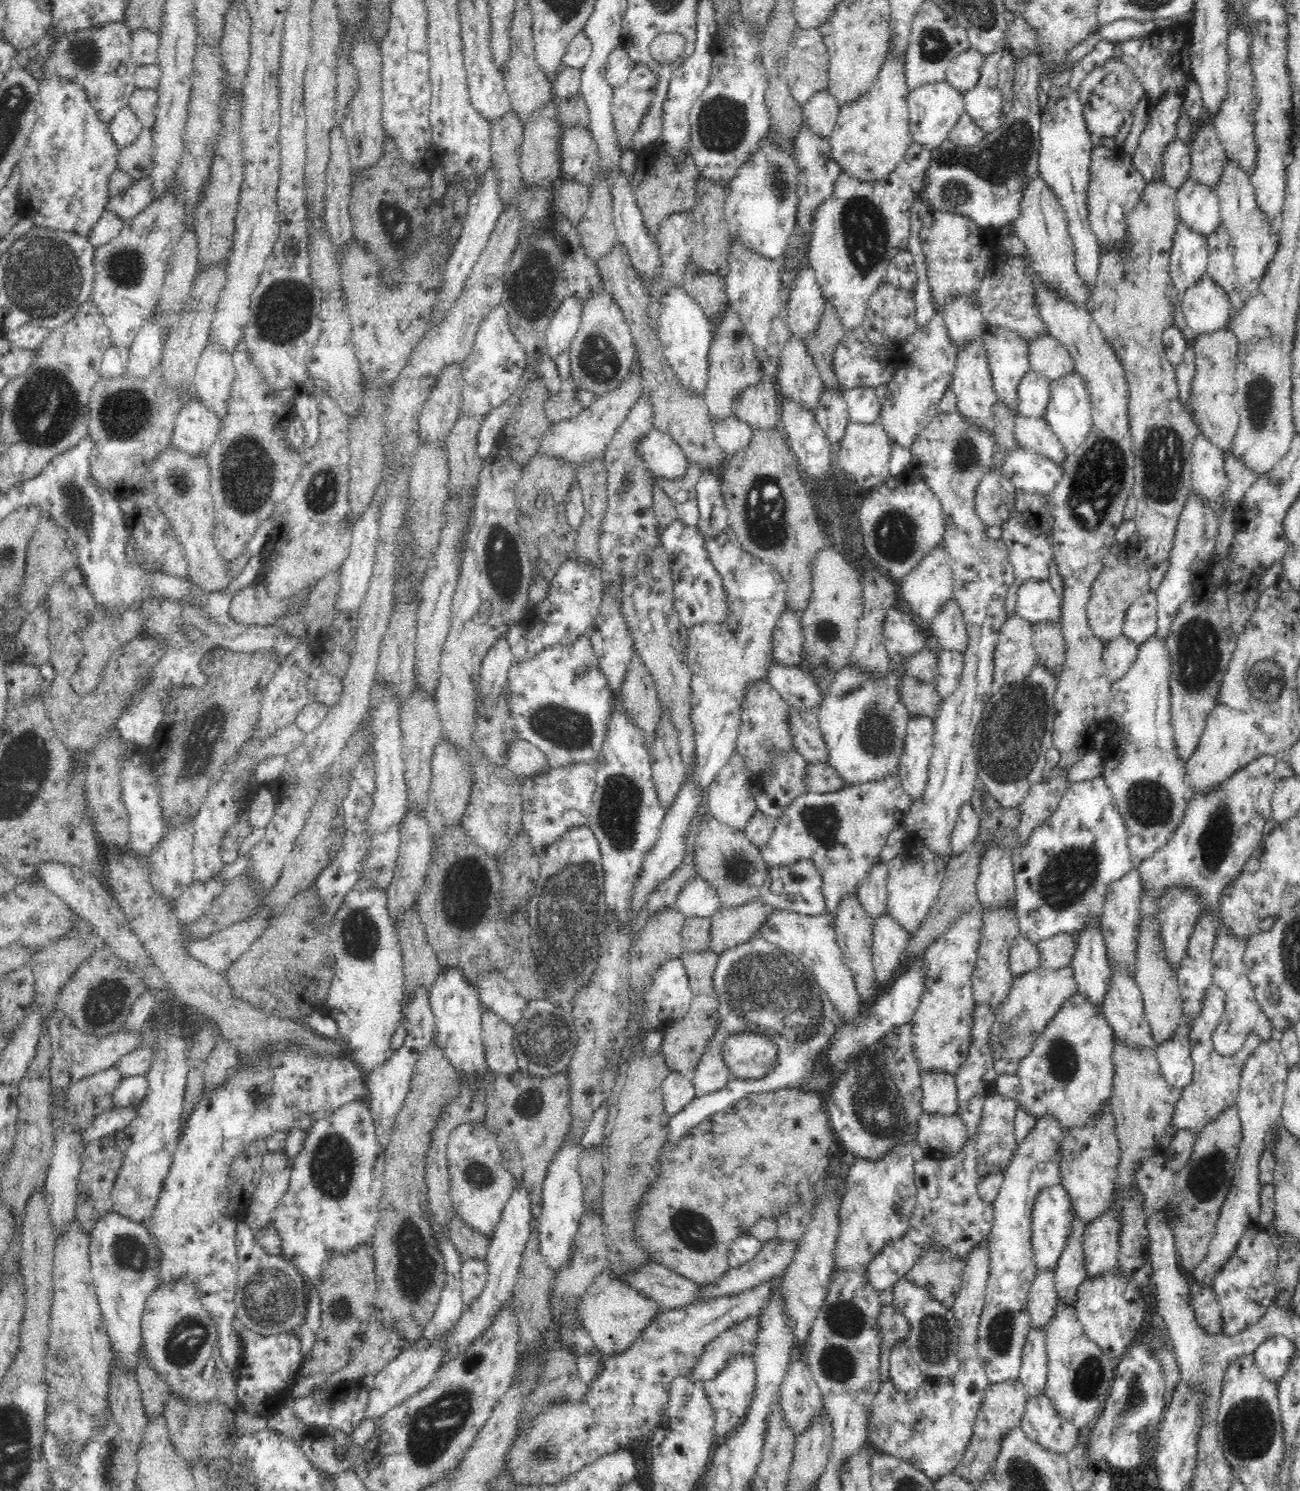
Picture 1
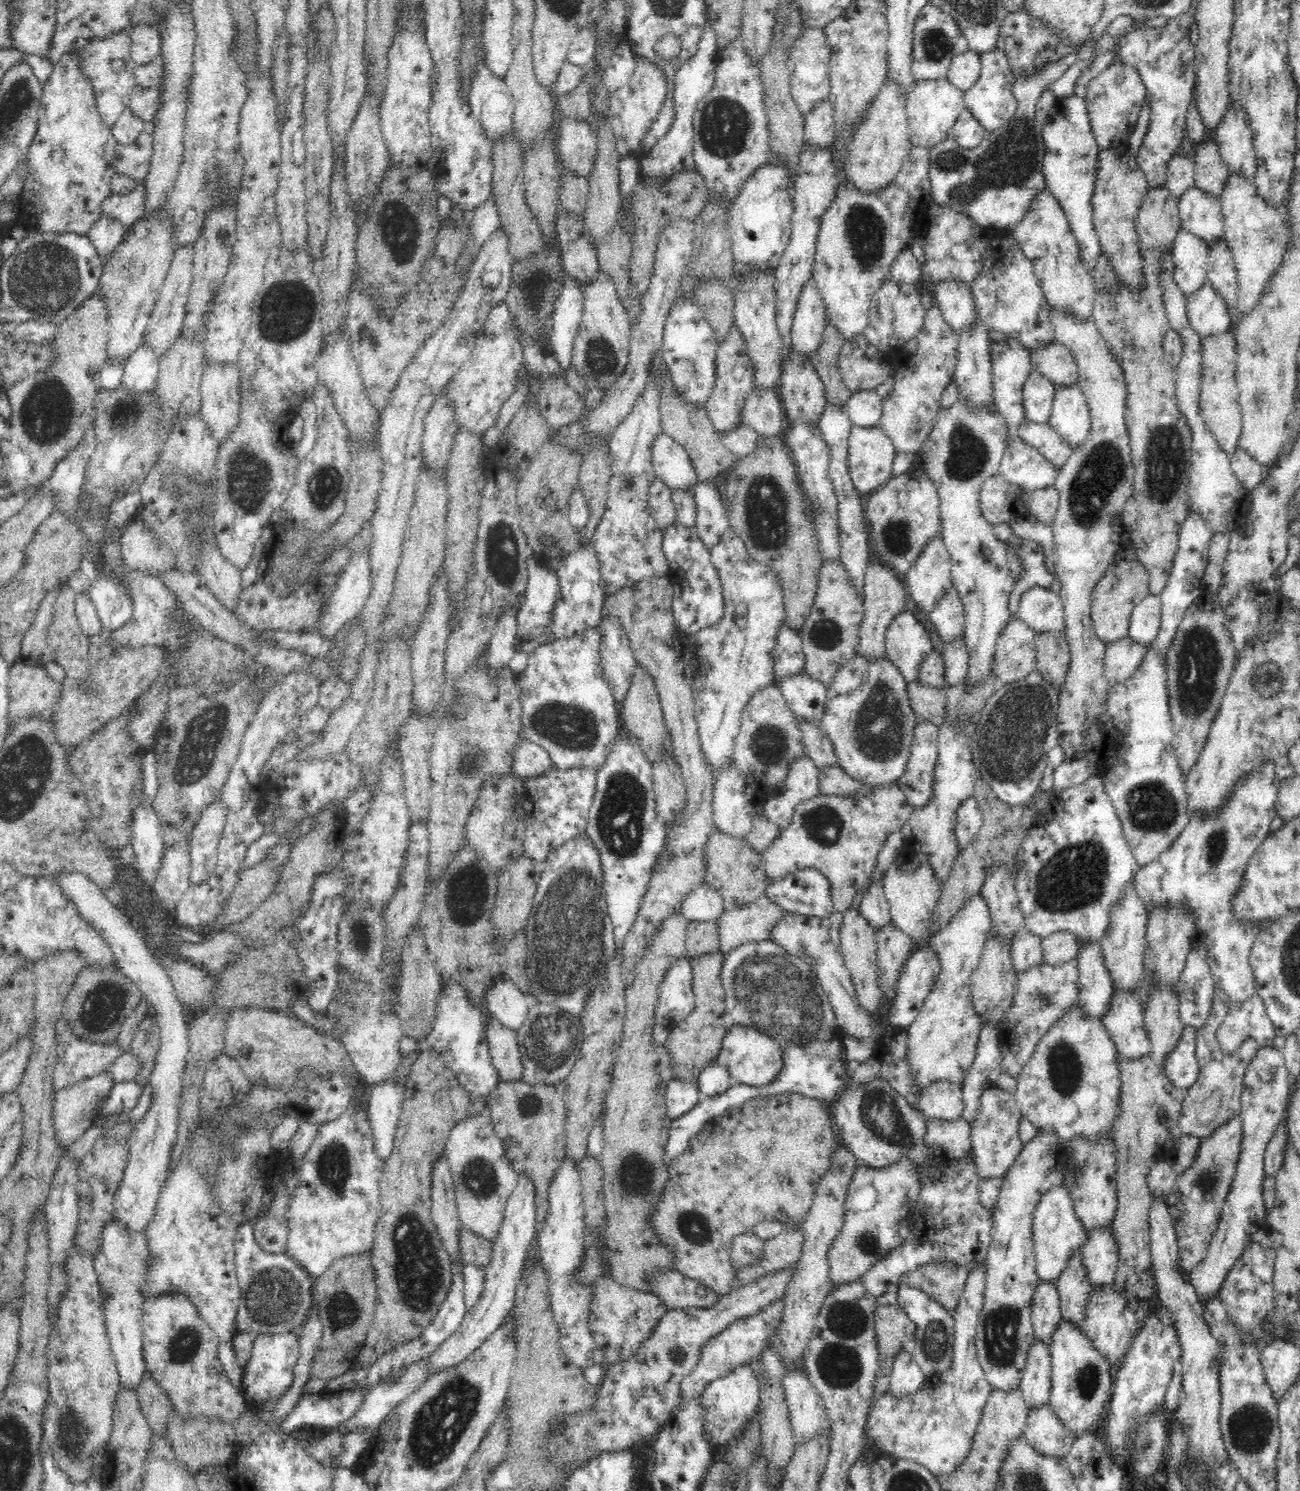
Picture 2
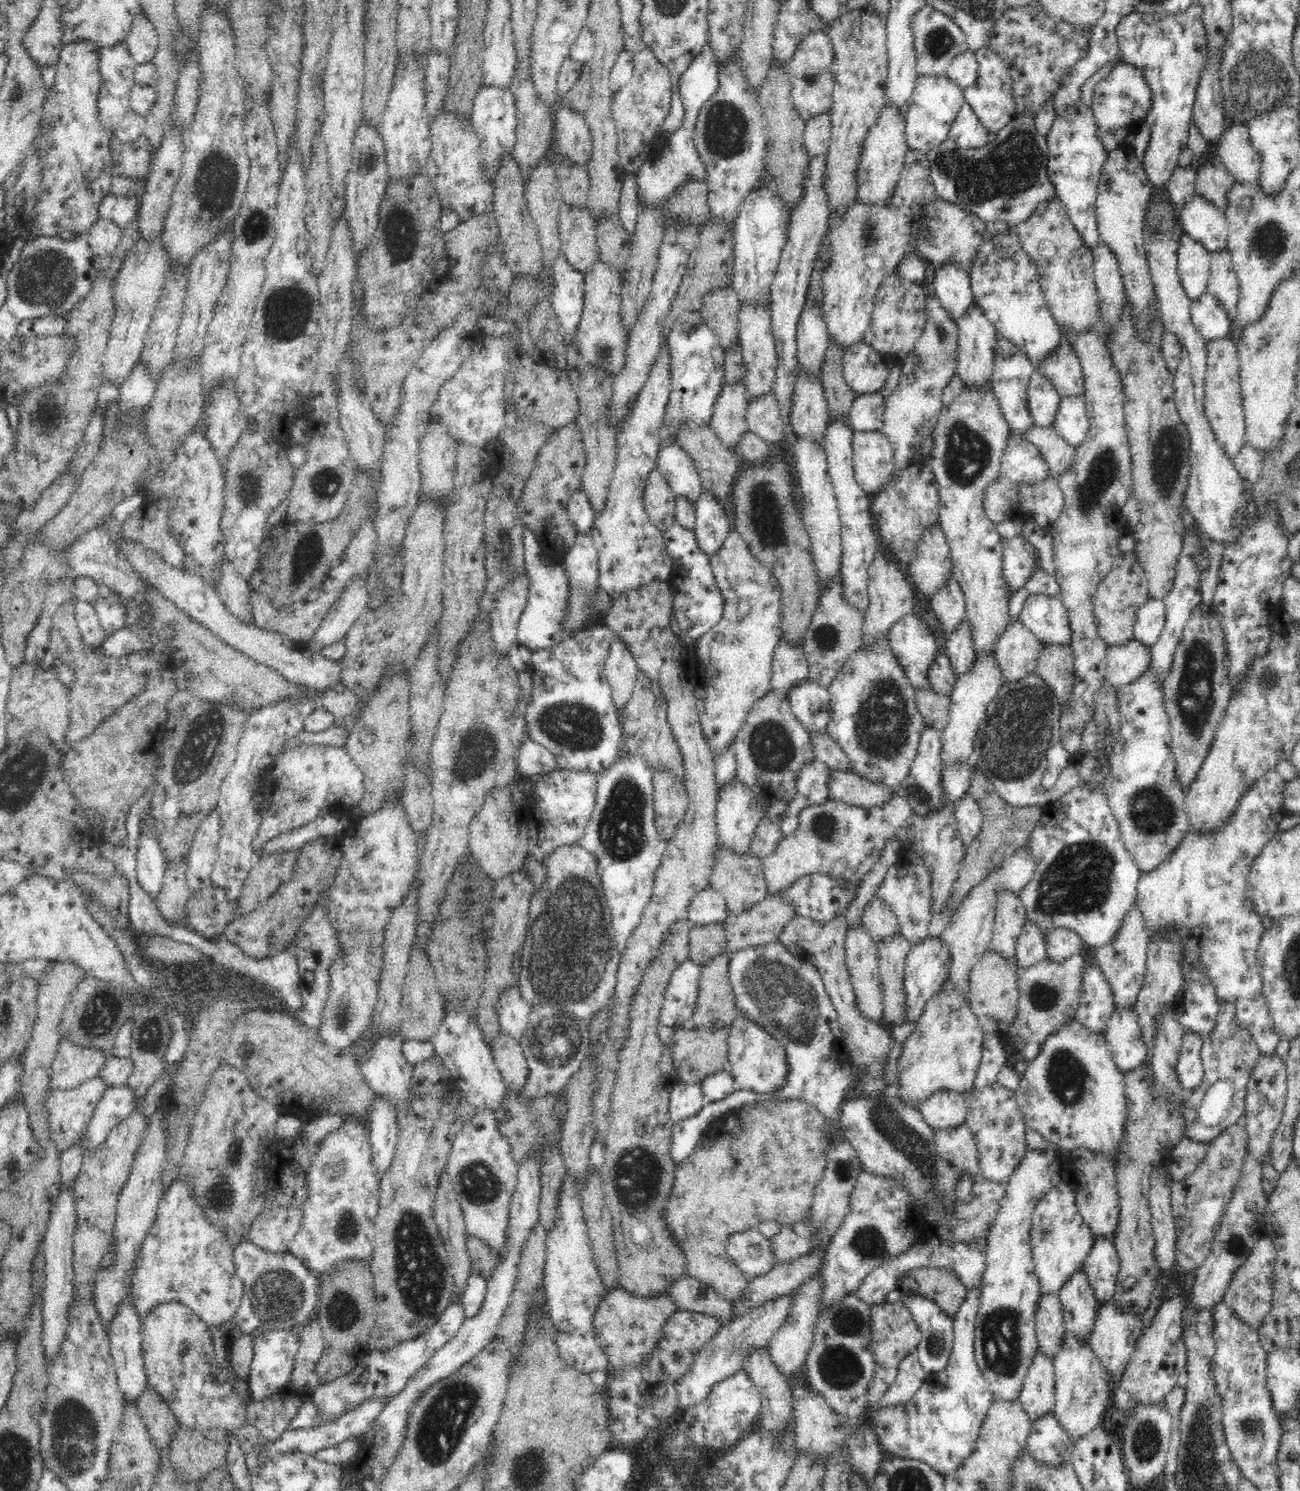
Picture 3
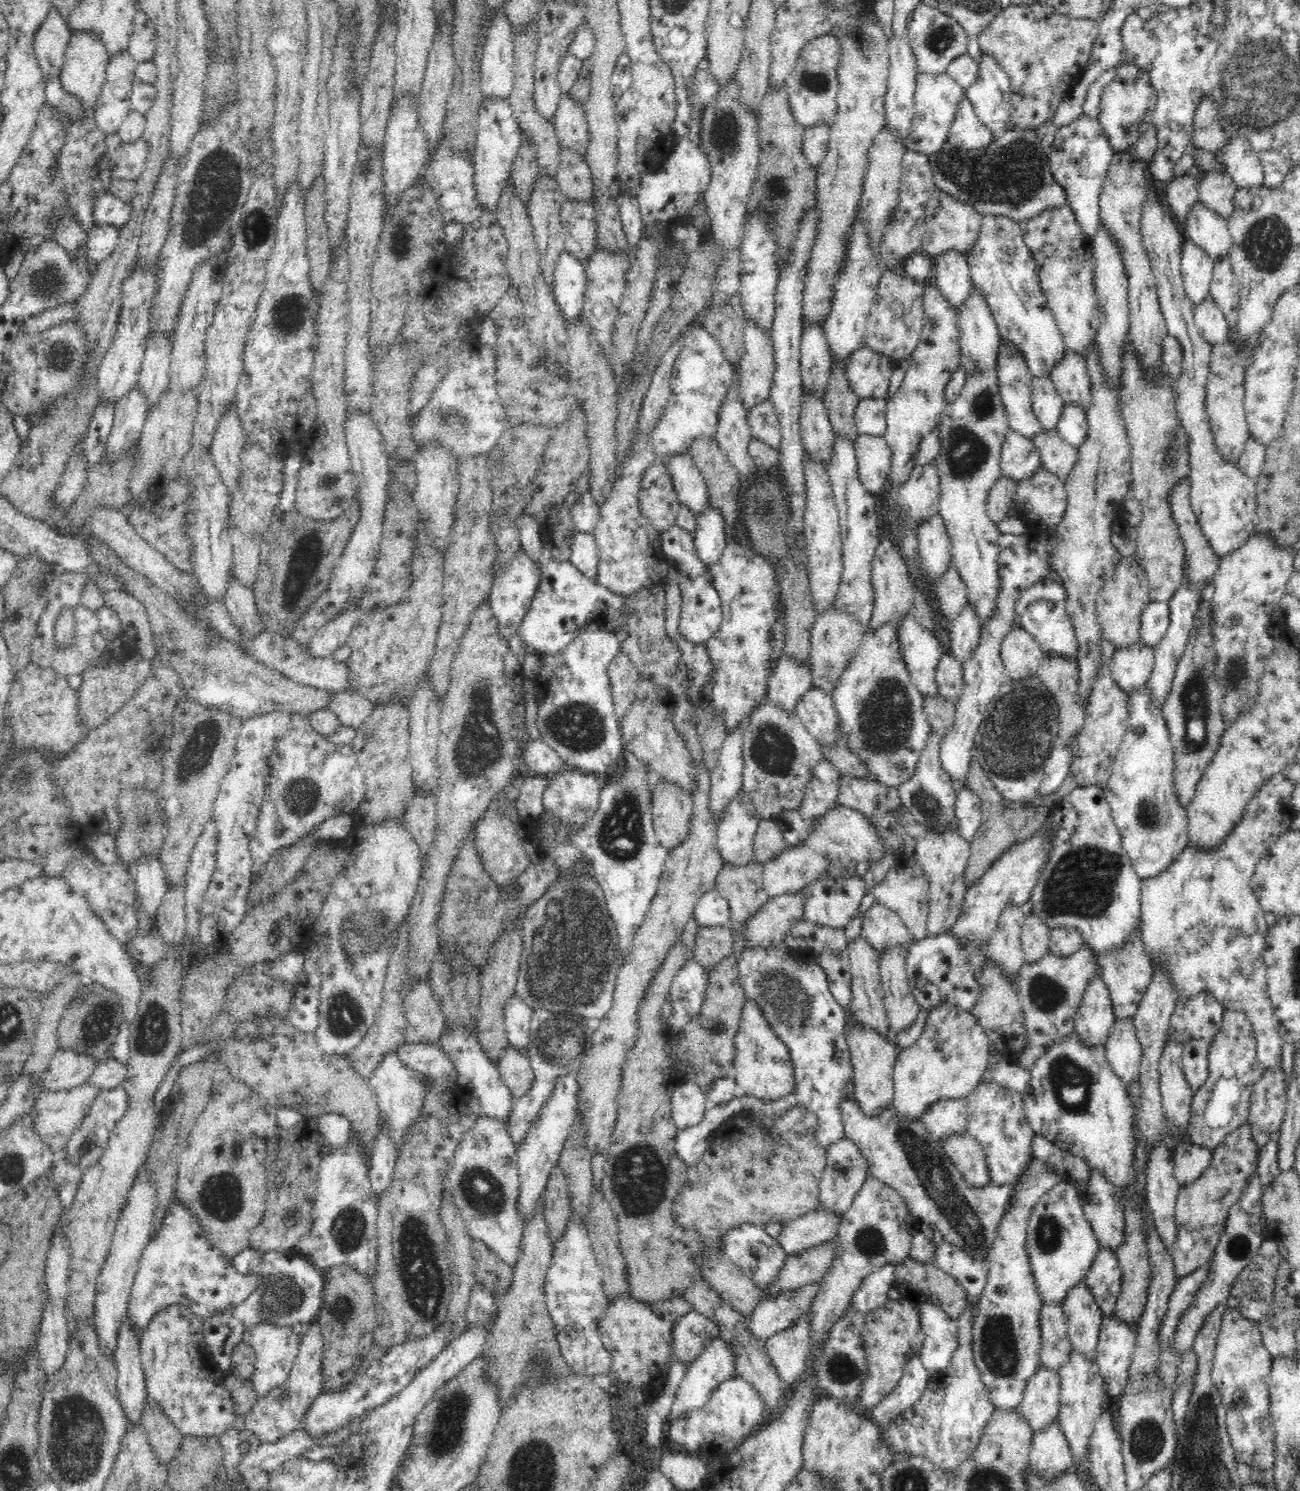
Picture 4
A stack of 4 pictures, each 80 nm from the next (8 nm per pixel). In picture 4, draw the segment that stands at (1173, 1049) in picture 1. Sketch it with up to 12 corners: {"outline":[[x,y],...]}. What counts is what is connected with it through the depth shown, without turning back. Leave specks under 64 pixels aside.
{"outline":[[1188,1040],[1182,1070],[1192,1090],[1208,1078],[1210,1042]]}

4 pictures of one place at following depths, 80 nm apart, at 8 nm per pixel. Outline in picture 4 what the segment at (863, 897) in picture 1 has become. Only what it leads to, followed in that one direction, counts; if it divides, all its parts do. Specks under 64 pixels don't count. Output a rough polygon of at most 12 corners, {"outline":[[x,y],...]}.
{"outline":[[878,902],[861,935],[880,954],[915,942],[900,915]]}

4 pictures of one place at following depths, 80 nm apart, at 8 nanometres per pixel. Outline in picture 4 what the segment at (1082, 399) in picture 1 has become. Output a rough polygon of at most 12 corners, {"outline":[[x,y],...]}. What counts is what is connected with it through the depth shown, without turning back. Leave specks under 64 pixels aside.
{"outline":[[1065,403],[1055,426],[1062,440],[1082,446],[1088,434],[1087,413]]}

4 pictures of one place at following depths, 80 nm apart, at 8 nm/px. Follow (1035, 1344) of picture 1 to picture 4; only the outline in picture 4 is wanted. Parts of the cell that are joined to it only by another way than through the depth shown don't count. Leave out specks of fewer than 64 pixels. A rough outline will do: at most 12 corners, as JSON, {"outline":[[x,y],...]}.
{"outline":[[1044,1367],[1018,1406],[1033,1431],[1057,1420],[1060,1379]]}

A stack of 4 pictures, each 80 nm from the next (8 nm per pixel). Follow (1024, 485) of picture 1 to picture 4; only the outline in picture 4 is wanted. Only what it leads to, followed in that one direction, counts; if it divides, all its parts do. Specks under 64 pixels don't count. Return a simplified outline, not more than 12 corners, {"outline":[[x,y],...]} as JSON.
{"outline":[[1010,429],[1001,476],[1016,483],[1043,466],[1031,439]]}

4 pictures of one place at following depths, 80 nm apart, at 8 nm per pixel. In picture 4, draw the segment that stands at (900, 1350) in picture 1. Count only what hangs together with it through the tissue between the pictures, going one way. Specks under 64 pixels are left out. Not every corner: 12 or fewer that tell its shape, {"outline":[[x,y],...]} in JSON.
{"outline":[[919,1355],[905,1364],[902,1378],[872,1418],[886,1426],[914,1410],[930,1374]]}

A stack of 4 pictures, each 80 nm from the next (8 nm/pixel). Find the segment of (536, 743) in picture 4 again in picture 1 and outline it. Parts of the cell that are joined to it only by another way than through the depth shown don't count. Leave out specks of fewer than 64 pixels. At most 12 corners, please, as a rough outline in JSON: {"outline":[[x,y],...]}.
{"outline":[[516,738],[507,750],[507,768],[534,777],[549,769],[545,754]]}

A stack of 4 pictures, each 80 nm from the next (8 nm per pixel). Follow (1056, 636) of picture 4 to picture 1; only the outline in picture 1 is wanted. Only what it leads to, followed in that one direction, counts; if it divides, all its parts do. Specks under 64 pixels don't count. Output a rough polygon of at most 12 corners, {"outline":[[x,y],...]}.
{"outline":[[1027,580],[1014,614],[1061,624],[1062,599],[1049,580]]}

